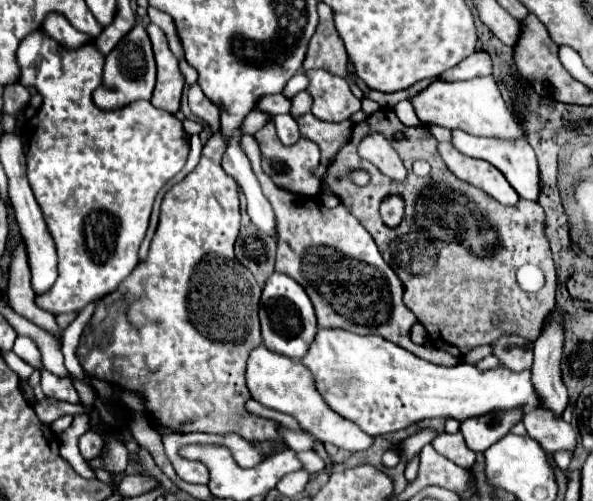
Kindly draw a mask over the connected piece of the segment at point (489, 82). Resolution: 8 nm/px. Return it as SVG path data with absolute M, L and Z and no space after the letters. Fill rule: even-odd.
M477 77L471 81L433 81L427 89L413 95L411 105L415 115L425 125L439 125L447 129L463 129L481 137L501 137L501 139L523 139L521 123L511 115L507 105L501 99L501 93L495 85L495 79Z

